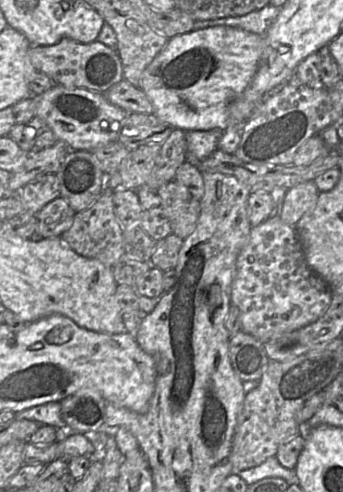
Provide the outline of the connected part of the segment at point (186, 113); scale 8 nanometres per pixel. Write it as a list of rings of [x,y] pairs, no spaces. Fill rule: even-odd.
[[[214,26],[192,30],[169,39],[146,67],[139,82],[153,106],[153,114],[164,124],[187,131],[222,130],[230,126],[229,106],[246,89],[265,58],[266,38],[237,27]]]

